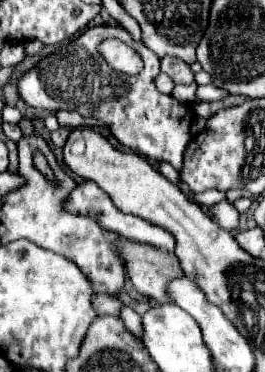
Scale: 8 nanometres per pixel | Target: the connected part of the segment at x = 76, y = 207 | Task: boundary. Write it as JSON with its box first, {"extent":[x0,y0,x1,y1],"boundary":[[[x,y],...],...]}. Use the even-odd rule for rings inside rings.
{"extent":[63,182,173,252],"boundary":[[[77,182],[77,186],[63,200],[63,204],[65,204],[67,212],[71,212],[71,214],[87,214],[89,218],[93,218],[107,232],[115,232],[115,234],[119,234],[123,238],[129,238],[129,240],[135,240],[135,242],[143,242],[143,244],[151,244],[151,246],[165,248],[165,250],[173,252],[173,236],[169,236],[165,230],[145,222],[143,218],[137,218],[133,214],[123,214],[121,210],[117,210],[113,206],[111,198],[95,182]]]}

